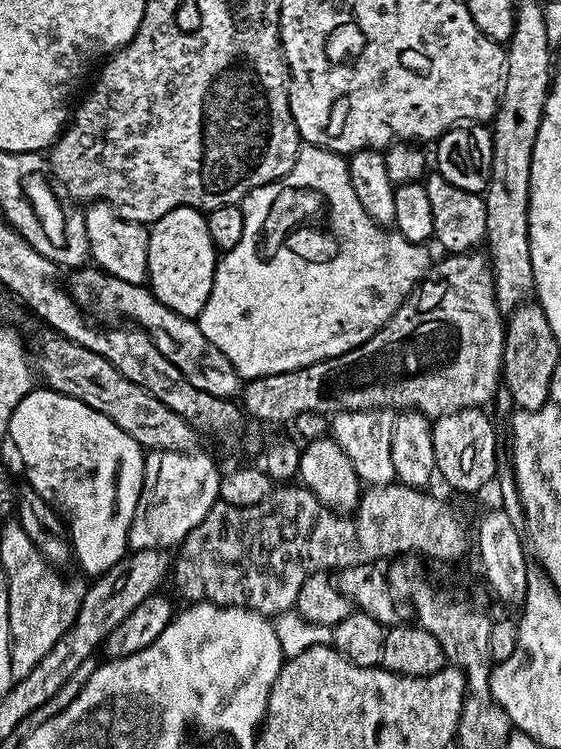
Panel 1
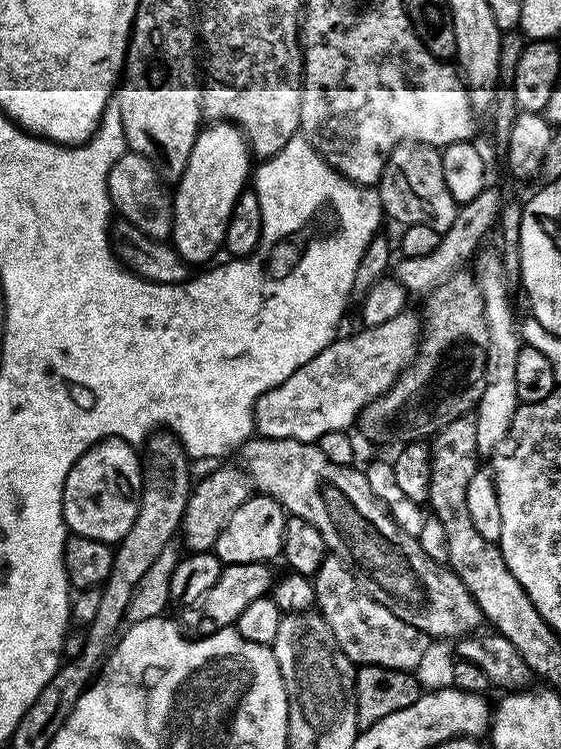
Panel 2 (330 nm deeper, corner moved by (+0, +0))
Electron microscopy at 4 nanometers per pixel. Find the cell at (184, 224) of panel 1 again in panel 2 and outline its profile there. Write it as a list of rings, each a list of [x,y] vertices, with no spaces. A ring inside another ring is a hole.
[[[212,122],[196,136],[194,146],[190,150],[190,158],[186,162],[186,170],[182,173],[174,188],[172,202],[172,234],[171,243],[178,250],[180,257],[188,261],[189,265],[207,265],[216,251],[221,251],[224,235],[228,229],[228,219],[238,202],[241,192],[245,191],[247,182],[250,180],[250,169],[254,160],[250,155],[247,140],[244,139],[243,131],[231,122]]]

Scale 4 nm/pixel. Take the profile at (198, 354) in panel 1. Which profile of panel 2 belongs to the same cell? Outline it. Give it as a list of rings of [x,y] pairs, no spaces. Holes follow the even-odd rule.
[[[405,310],[392,321],[374,328],[365,327],[361,331],[333,340],[326,350],[314,354],[306,366],[294,370],[286,382],[262,394],[256,404],[255,431],[263,439],[286,438],[316,444],[322,434],[330,434],[330,430],[342,432],[351,429],[357,423],[360,411],[371,400],[390,390],[416,357],[422,320],[417,313],[415,316],[411,310]]]

